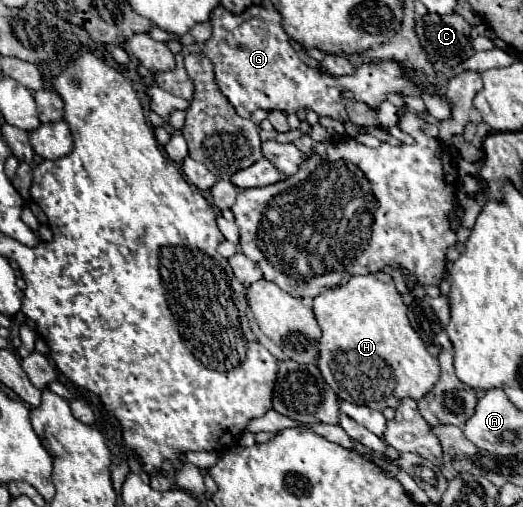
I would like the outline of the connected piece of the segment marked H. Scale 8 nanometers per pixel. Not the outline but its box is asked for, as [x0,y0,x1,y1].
[314,272,438,410]

